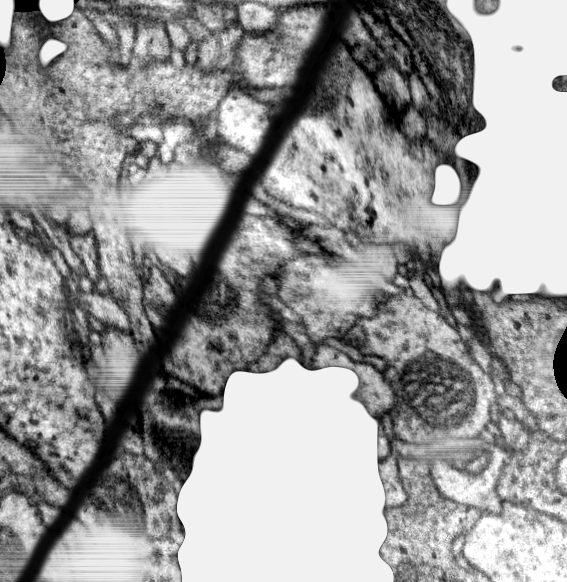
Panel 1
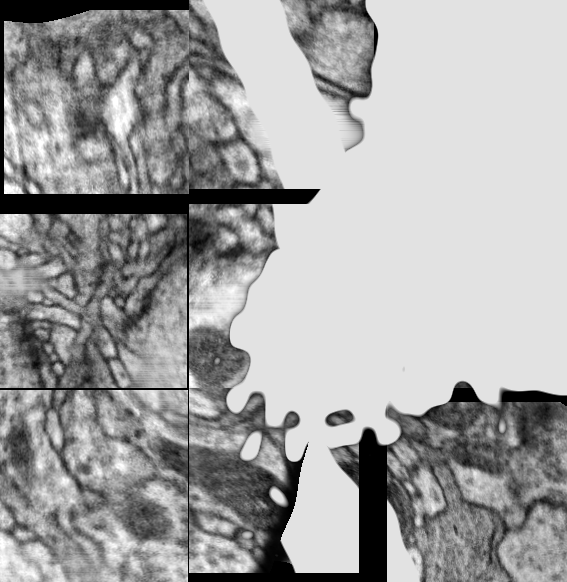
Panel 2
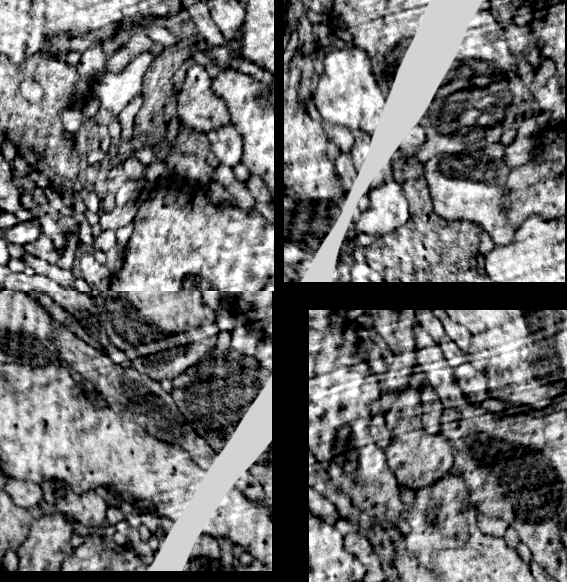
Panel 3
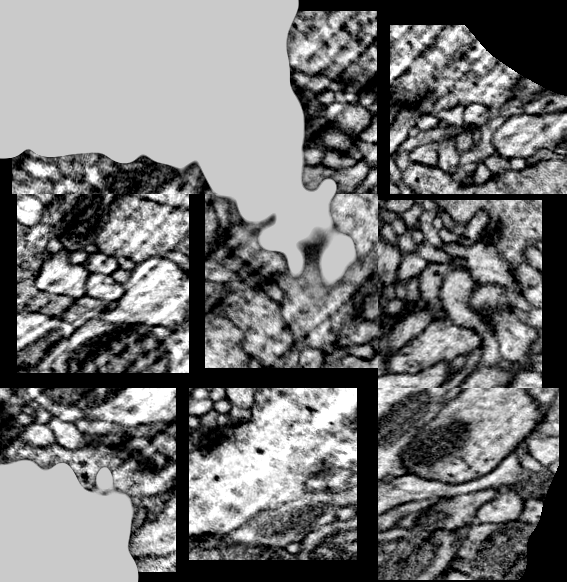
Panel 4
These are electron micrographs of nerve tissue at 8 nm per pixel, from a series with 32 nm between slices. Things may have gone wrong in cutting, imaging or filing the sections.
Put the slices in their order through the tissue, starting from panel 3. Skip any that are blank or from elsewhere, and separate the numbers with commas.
3, 2, 4, 1

